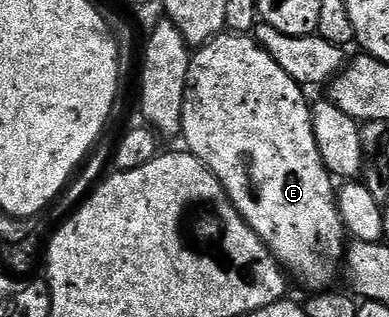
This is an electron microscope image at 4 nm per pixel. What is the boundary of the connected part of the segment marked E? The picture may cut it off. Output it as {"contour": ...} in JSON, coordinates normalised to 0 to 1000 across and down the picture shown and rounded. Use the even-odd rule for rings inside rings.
{"contour":[[[584,95],[555,123],[517,142],[488,180],[488,246],[478,256],[478,293],[473,297],[465,438],[478,442],[476,464],[488,483],[504,498],[514,498],[514,511],[524,511],[524,524],[535,524],[535,536],[545,536],[545,549],[555,549],[555,562],[576,587],[586,625],[627,688],[627,700],[638,700],[638,713],[648,713],[648,726],[658,726],[658,738],[679,763],[686,789],[715,817],[715,833],[738,874],[753,893],[758,883],[771,905],[789,909],[784,915],[789,924],[805,927],[835,921],[861,905],[859,880],[874,871],[884,845],[895,748],[884,700],[874,688],[861,571],[833,524],[833,511],[823,498],[823,473],[812,461],[802,328],[799,319],[787,319],[787,303],[776,290],[784,290],[779,268],[761,262],[740,233],[730,233],[730,221],[720,221],[720,208],[699,183],[699,170],[681,164],[650,110]]]}

